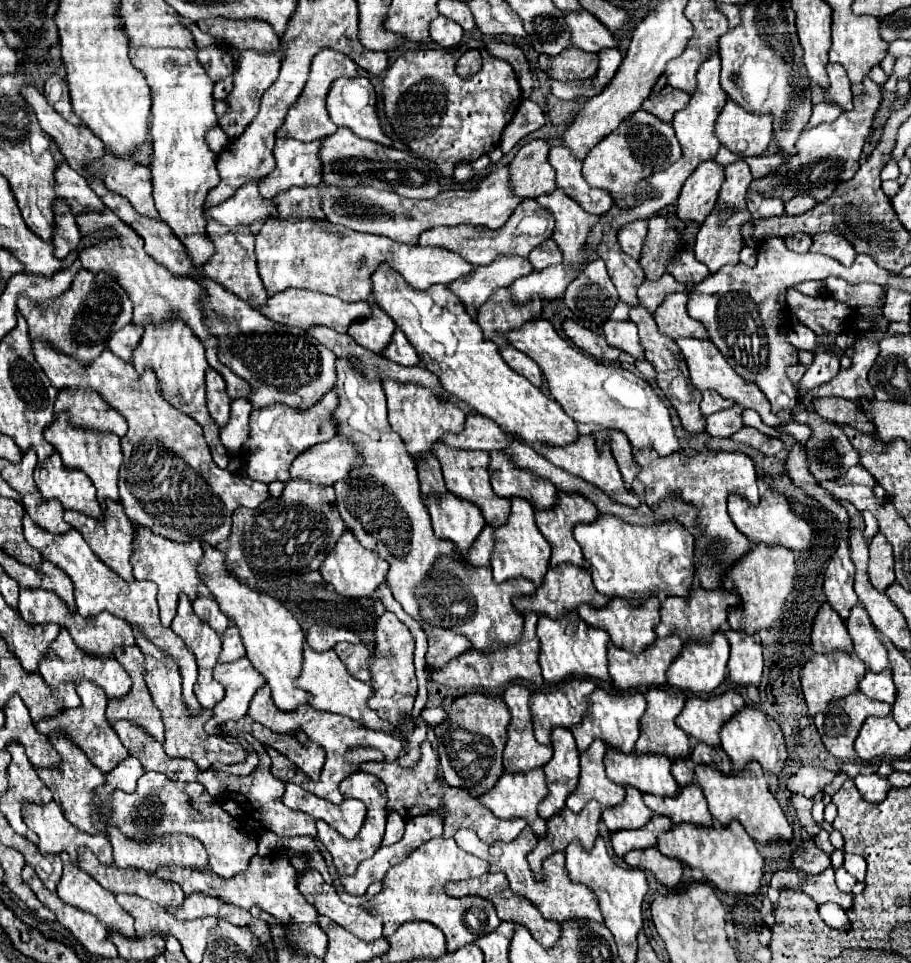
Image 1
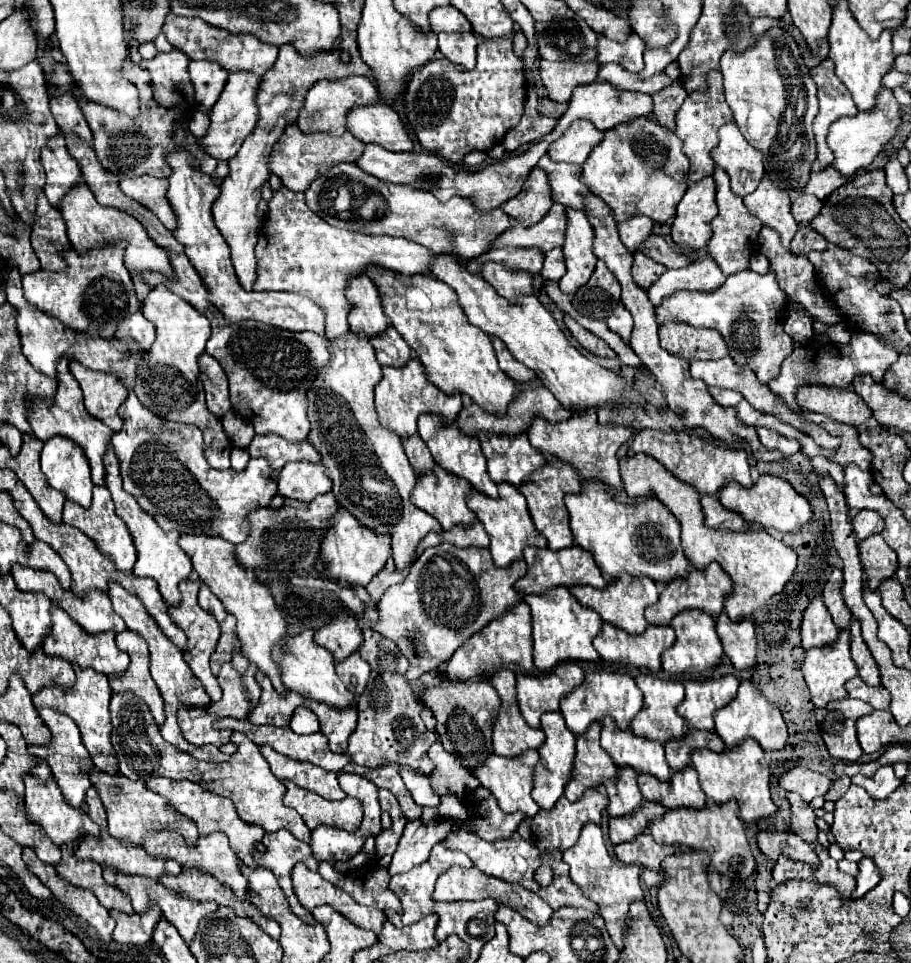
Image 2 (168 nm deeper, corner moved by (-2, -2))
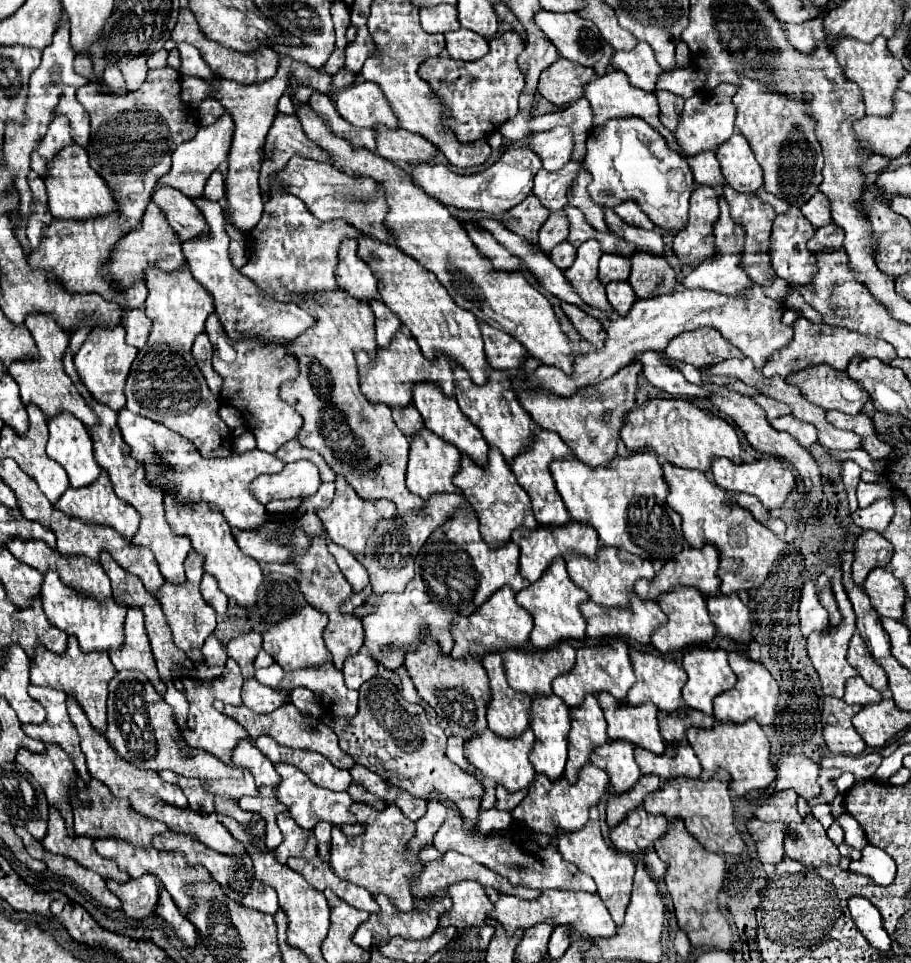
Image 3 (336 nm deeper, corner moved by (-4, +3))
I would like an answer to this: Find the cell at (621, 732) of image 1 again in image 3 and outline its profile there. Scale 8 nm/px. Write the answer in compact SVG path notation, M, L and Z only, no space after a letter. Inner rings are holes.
M609 640L599 646L579 648L575 670L571 670L571 676L563 676L553 682L553 694L557 694L569 708L577 708L577 706L581 706L581 702L585 700L587 694L597 696L601 692L609 692L619 702L625 702L627 692L631 690L633 684L635 684L635 674L631 668L627 644Z

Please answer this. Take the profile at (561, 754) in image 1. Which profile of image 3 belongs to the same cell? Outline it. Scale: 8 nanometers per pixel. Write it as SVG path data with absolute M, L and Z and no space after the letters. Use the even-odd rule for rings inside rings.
M555 694L551 698L533 698L531 730L535 732L535 746L531 750L529 760L535 772L547 776L549 780L559 780L567 762L567 734L571 730L571 716L567 706L563 706L563 700L555 698Z

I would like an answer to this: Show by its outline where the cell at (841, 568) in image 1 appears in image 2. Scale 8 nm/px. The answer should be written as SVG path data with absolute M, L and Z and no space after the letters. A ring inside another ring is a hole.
M835 569L823 587L823 601L825 601L825 605L833 617L833 623L839 629L847 629L851 623L851 611L847 609L847 605L843 601L841 587L843 587L843 575L839 569Z

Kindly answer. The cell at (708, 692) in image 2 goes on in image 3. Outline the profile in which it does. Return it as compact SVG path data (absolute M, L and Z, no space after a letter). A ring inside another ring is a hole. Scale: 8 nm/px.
M695 648L683 656L683 668L689 676L683 686L683 702L691 710L713 714L713 698L737 684L735 672L729 668L727 652Z

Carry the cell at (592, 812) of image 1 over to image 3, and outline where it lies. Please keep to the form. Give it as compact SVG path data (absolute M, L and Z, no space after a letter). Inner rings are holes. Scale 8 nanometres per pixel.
M593 764L583 766L579 772L577 784L569 784L565 778L559 778L559 782L553 782L549 778L543 778L541 774L535 776L535 786L531 786L527 798L511 812L515 820L525 824L535 834L547 834L557 836L557 832L575 832L581 830L589 818L589 808L597 806L601 796L607 792L609 778L605 770L599 770Z

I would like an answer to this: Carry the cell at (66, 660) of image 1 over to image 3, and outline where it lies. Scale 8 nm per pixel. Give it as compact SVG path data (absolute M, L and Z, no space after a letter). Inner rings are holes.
M45 574L43 586L41 586L41 604L43 612L47 614L47 620L63 630L69 636L75 636L79 640L79 648L83 652L111 652L123 648L123 622L125 622L125 606L115 604L113 600L107 602L107 606L95 606L95 602L87 602L87 598L79 598L75 590L67 590L57 574Z

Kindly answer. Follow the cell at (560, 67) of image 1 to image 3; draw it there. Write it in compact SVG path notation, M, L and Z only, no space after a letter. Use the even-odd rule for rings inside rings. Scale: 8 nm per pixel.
M559 58L541 72L539 94L557 106L571 104L583 96L583 84L591 78L595 78L595 70Z

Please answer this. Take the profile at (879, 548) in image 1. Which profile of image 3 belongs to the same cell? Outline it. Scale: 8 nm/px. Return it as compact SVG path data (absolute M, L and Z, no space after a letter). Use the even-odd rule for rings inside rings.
M867 530L859 534L855 540L855 562L853 562L853 582L863 584L869 572L877 568L887 568L891 562L893 546L883 538L883 534L875 530Z

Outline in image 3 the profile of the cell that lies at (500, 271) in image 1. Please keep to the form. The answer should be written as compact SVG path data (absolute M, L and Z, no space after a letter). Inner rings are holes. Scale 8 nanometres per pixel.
M551 214L549 220L539 230L539 248L543 252L551 252L565 238L567 238L567 218L563 218L563 214Z

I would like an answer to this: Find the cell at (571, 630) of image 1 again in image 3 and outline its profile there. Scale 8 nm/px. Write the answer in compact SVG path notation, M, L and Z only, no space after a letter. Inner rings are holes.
M565 560L553 562L549 566L547 574L539 582L535 582L529 588L517 592L515 598L523 608L527 608L527 612L535 620L535 628L531 632L533 648L549 650L549 648L559 646L565 640L585 640L587 622L585 622L579 606L589 600L589 594L571 582L571 578L565 570Z

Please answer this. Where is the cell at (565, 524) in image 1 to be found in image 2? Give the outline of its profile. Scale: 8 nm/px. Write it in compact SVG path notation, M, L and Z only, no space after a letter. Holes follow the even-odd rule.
M555 459L553 463L547 463L545 467L541 467L541 471L533 471L533 481L525 483L525 487L519 487L519 491L527 499L533 523L535 523L537 531L547 539L547 547L551 551L573 547L573 535L571 535L569 515L567 515L567 507L563 503L563 497L567 493L581 491L581 481L577 477L575 469L569 463Z

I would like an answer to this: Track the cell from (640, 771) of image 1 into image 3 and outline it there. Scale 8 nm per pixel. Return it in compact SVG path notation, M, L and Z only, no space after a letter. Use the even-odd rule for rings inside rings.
M599 694L599 704L607 720L607 734L611 740L625 740L637 748L663 754L667 744L659 732L659 720L655 706L623 706L609 694Z

